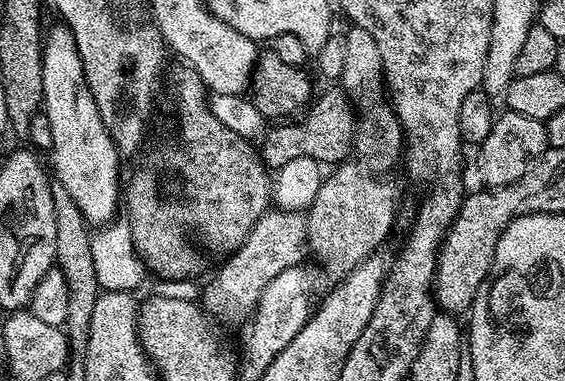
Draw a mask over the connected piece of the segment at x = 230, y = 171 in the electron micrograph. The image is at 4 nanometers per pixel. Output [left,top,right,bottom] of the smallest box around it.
[124,65,272,279]

